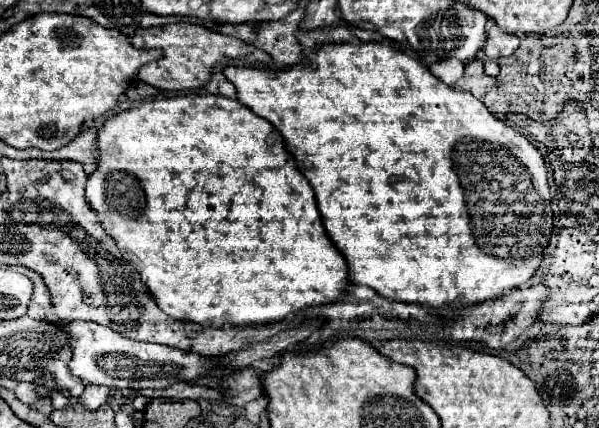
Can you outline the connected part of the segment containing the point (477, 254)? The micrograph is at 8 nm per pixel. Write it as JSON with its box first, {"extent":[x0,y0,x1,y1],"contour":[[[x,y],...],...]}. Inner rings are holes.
{"extent":[223,42,553,308],"contour":[[[367,42],[361,46],[355,44],[325,44],[315,50],[315,58],[305,58],[301,64],[295,64],[291,68],[283,70],[269,70],[269,68],[225,66],[223,74],[225,78],[235,86],[237,100],[243,102],[249,110],[253,110],[257,116],[269,120],[285,138],[289,154],[293,154],[297,168],[301,174],[309,180],[311,188],[315,190],[315,200],[321,212],[323,226],[333,240],[333,244],[339,248],[339,252],[347,260],[349,268],[349,280],[355,284],[365,284],[373,288],[377,294],[409,302],[409,304],[425,304],[431,308],[465,308],[475,306],[479,302],[485,302],[489,298],[501,296],[507,290],[519,288],[525,284],[537,268],[519,268],[519,242],[511,246],[495,244],[495,246],[483,246],[483,238],[511,238],[509,234],[499,234],[503,226],[519,226],[519,230],[539,228],[533,230],[533,234],[545,234],[553,228],[553,212],[551,212],[551,190],[547,182],[547,166],[539,154],[539,150],[519,132],[515,132],[511,126],[495,118],[487,112],[483,102],[479,102],[475,96],[463,90],[455,90],[441,82],[437,76],[433,76],[419,60],[401,54],[399,50]]]}

